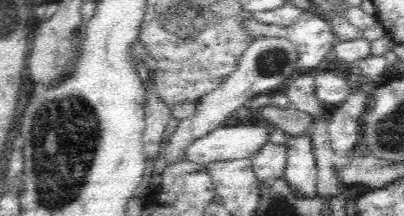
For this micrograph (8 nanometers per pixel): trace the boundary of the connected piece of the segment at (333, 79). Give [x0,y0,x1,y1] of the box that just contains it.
[311,69,351,105]

